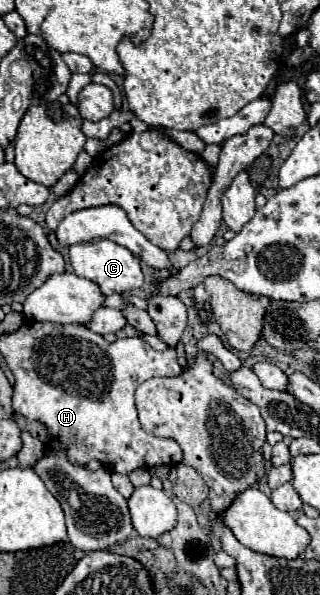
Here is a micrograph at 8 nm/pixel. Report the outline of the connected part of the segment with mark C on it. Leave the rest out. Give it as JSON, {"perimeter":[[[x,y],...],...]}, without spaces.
{"perimeter":[[[108,239],[72,245],[70,247],[70,263],[72,263],[72,269],[78,277],[84,277],[84,279],[90,279],[90,281],[98,283],[100,289],[104,291],[104,295],[134,291],[134,289],[144,285],[140,259],[132,251],[128,251],[126,247],[122,247],[114,241],[108,241]]]}

